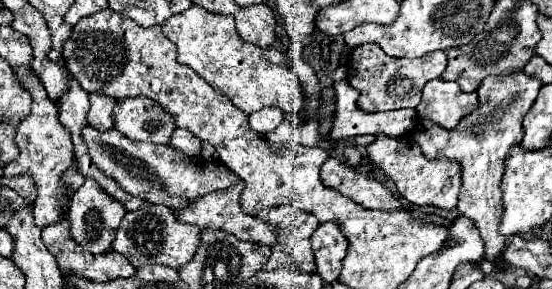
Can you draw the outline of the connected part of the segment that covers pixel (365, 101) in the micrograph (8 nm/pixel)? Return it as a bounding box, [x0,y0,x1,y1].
[347,43,447,113]

